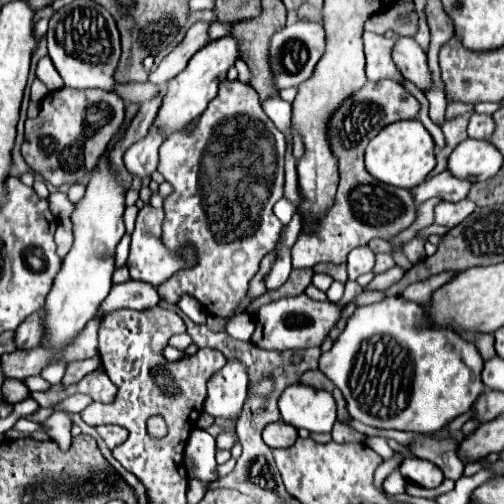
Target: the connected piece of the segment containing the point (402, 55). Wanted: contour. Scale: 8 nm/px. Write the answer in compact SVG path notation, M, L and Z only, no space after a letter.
M400 37L396 41L396 51L392 53L396 59L396 65L400 67L404 79L412 81L422 93L426 93L432 87L432 75L428 69L426 53L412 37Z

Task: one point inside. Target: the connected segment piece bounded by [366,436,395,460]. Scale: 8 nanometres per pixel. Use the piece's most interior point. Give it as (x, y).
(379, 444)

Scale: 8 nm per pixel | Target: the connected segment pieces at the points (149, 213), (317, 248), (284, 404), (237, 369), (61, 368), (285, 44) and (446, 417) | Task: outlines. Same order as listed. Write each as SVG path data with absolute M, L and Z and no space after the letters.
M146 205L146 207L140 209L140 213L138 213L138 217L136 217L136 229L134 229L134 233L132 233L130 257L128 257L128 263L126 263L128 269L130 269L130 279L146 281L146 283L150 283L150 285L154 285L154 287L162 285L162 283L164 283L166 279L170 279L176 271L180 271L180 269L184 269L184 267L190 267L190 265L194 265L194 261L196 261L190 249L184 251L184 257L176 257L176 255L172 255L172 253L164 247L164 243L162 243L162 239L160 239L160 235L162 235L162 229L160 229L162 219L164 219L164 211L162 211L162 209L154 209L154 207L150 207L150 205Z
M368 81L354 95L344 99L340 107L328 119L328 143L338 159L340 185L334 205L318 219L318 227L300 231L298 241L292 247L294 267L314 267L320 261L344 263L354 247L366 245L370 239L390 239L402 229L410 227L416 219L416 205L408 189L396 189L380 183L364 167L364 149L376 133L386 125L402 119L414 119L420 103L396 81Z
M298 383L298 385L286 387L278 401L278 407L280 407L282 421L286 421L288 425L294 425L296 429L308 429L310 433L330 433L332 425L336 423L336 403L332 395L328 391L318 391L308 385Z
M238 359L228 363L208 379L204 411L214 417L238 417L248 391L248 367Z
M106 151L102 155L102 161L98 169L92 171L90 183L86 187L84 199L76 205L76 211L72 215L74 223L74 247L70 253L64 257L62 269L54 279L52 291L46 297L44 303L44 317L42 317L42 327L44 327L44 339L42 345L52 353L48 365L42 369L40 377L46 379L50 385L58 385L66 373L66 361L58 357L58 353L74 341L86 323L96 317L100 301L108 295L112 287L112 273L114 273L114 249L118 241L124 235L124 189L114 181L112 169L110 169L110 159Z
M308 21L286 23L280 31L276 31L272 35L270 45L268 45L274 85L278 89L298 87L302 81L306 81L312 75L314 65L318 63L322 51L324 51L324 27L322 27L322 23L308 23Z
M386 297L378 303L358 307L332 349L322 353L320 371L324 371L324 375L342 391L352 419L374 429L436 433L452 419L466 413L482 393L484 383L480 371L484 361L478 349L448 329L416 329L416 321L420 321L422 313L420 305L404 301L402 297Z

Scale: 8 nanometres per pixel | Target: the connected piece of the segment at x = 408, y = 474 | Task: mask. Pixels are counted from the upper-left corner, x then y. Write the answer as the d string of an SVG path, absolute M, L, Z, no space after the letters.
M406 457L400 463L400 473L420 487L438 487L444 479L442 471L434 463L418 457Z

